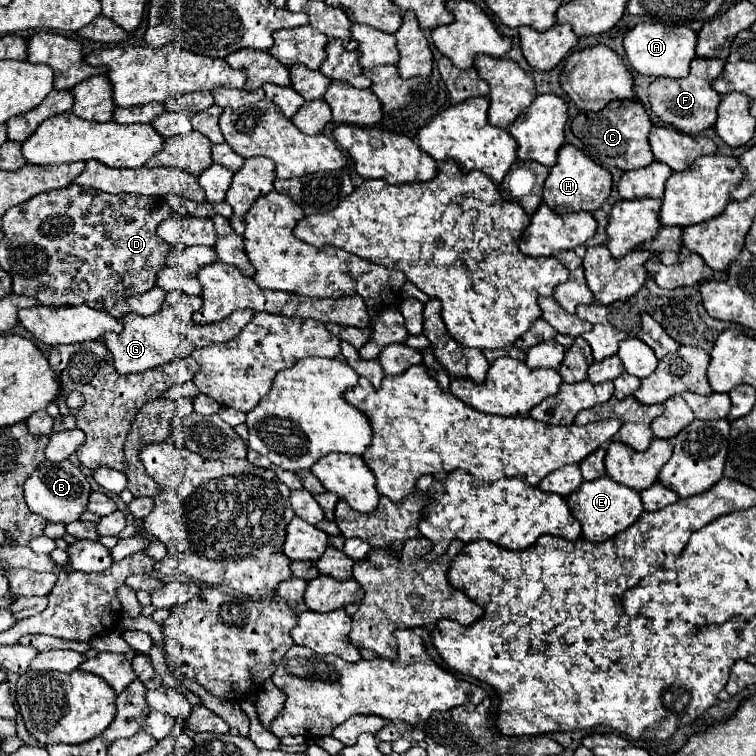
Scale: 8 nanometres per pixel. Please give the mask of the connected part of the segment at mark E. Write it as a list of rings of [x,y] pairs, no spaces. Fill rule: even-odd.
[[[600,477],[596,481],[584,481],[578,487],[578,491],[574,491],[570,497],[566,497],[566,501],[568,501],[572,515],[582,525],[582,537],[586,537],[588,541],[594,541],[594,543],[606,541],[612,535],[620,533],[622,529],[628,529],[634,521],[638,521],[638,517],[644,511],[640,493],[636,489],[630,489],[628,485],[616,483],[610,477]]]

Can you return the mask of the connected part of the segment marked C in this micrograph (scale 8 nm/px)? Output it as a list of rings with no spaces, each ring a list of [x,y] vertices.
[[[612,101],[598,113],[580,111],[570,125],[572,133],[584,143],[584,151],[590,159],[604,167],[618,167],[622,171],[642,169],[654,163],[654,155],[648,145],[652,119],[640,101]]]

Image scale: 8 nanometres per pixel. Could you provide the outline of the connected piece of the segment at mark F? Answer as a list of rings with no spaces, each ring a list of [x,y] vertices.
[[[696,57],[694,63],[690,65],[690,75],[682,79],[668,79],[660,77],[654,79],[648,87],[648,99],[652,105],[652,111],[668,125],[678,127],[680,131],[686,133],[700,133],[702,129],[714,127],[716,123],[716,109],[720,103],[720,95],[712,89],[712,81],[724,71],[724,61],[722,59],[704,59]]]

